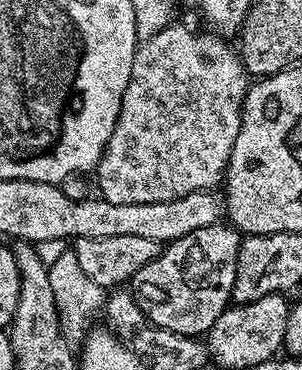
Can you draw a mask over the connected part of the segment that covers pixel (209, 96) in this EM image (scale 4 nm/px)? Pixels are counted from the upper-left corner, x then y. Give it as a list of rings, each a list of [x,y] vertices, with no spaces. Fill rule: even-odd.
[[[172,23],[165,26],[157,35],[144,37],[135,46],[133,55],[133,71],[129,79],[129,87],[125,87],[125,95],[121,99],[121,111],[117,123],[113,127],[113,135],[109,135],[109,143],[103,152],[103,158],[99,160],[97,176],[99,176],[99,189],[101,197],[115,204],[133,203],[165,203],[173,199],[181,199],[181,195],[189,195],[198,189],[208,191],[216,188],[215,184],[224,180],[227,164],[233,151],[233,143],[237,139],[237,131],[241,127],[241,115],[243,114],[243,100],[249,88],[249,74],[243,68],[238,52],[226,45],[226,40],[218,36],[198,37],[191,29],[183,25]]]

